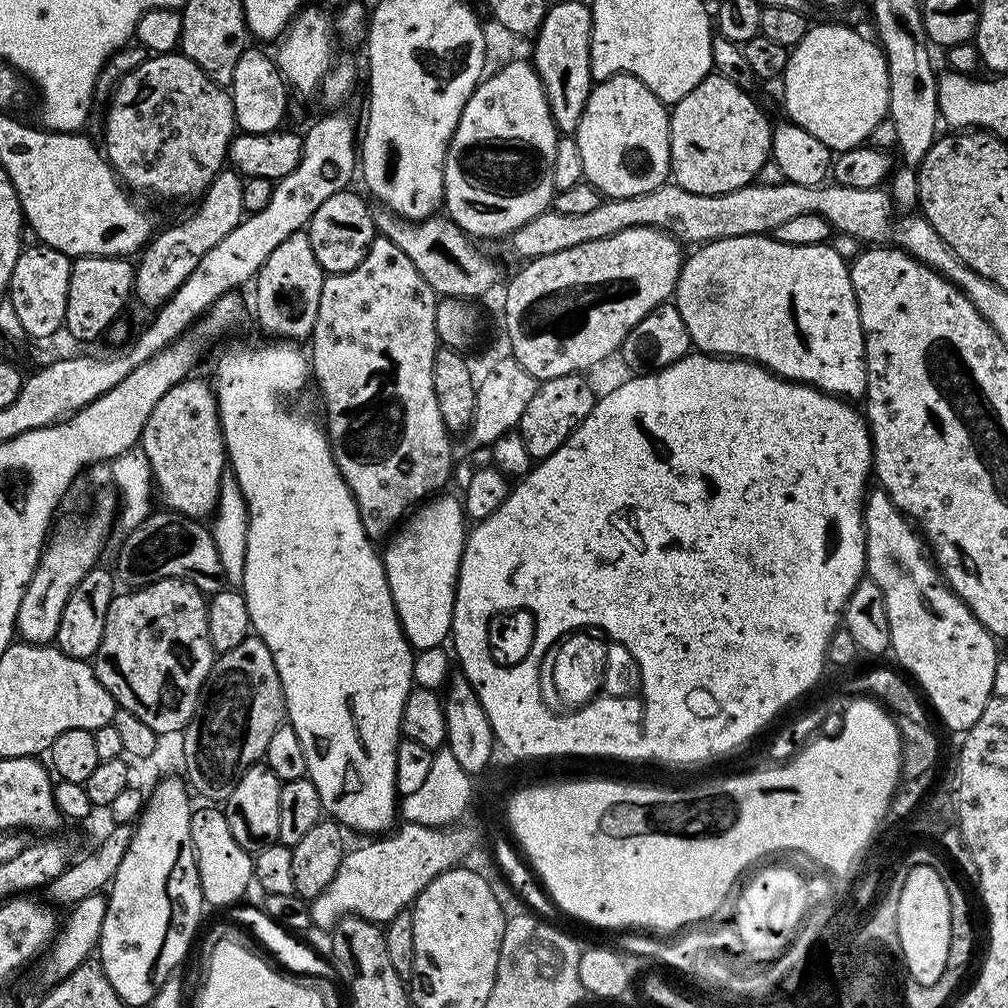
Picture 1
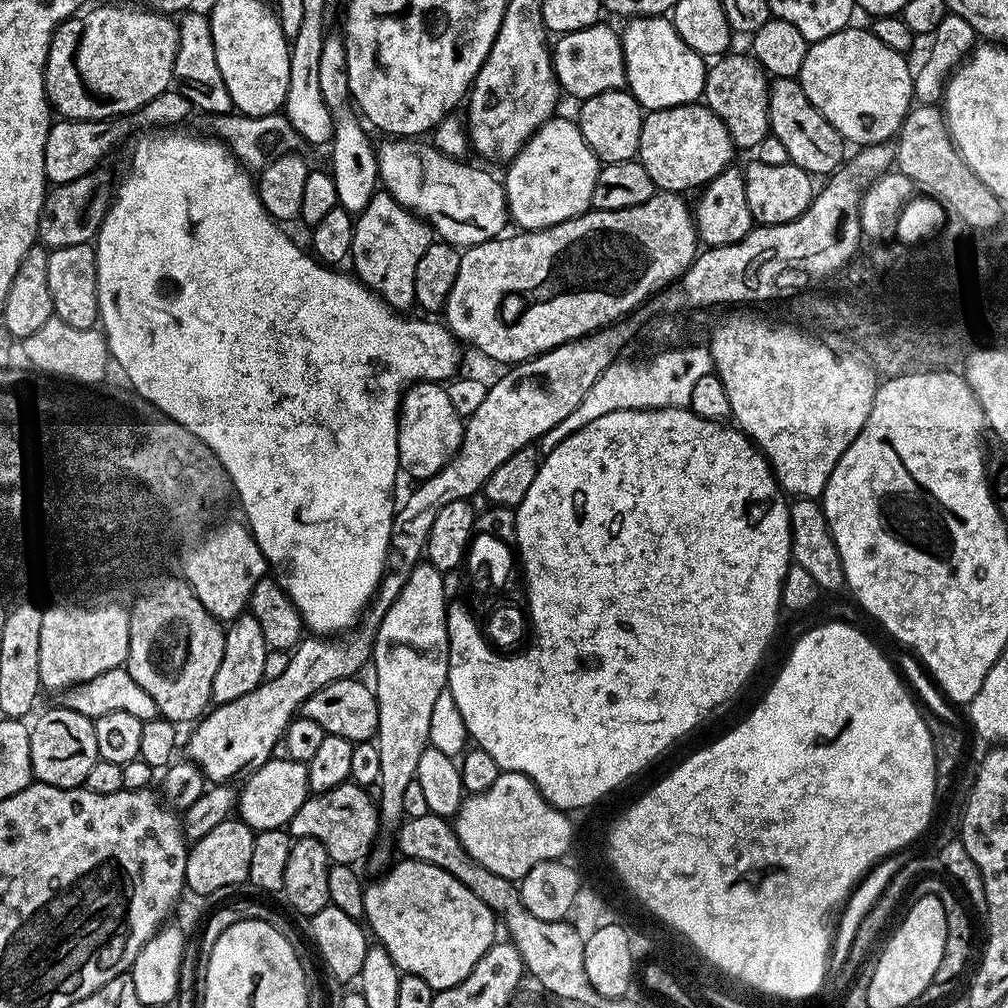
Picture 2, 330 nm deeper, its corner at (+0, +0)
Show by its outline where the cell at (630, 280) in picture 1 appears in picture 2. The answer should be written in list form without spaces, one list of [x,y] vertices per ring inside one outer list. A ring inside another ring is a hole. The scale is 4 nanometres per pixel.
[[[657,191],[642,206],[630,206],[626,210],[589,210],[581,216],[570,218],[566,222],[558,222],[549,228],[535,230],[520,230],[511,236],[505,234],[495,240],[487,240],[473,248],[463,249],[460,253],[460,265],[458,266],[458,278],[454,278],[454,286],[450,290],[448,300],[442,309],[446,327],[457,341],[465,345],[473,344],[476,352],[490,355],[492,358],[510,365],[521,364],[524,360],[533,360],[541,352],[549,352],[563,344],[569,344],[572,340],[581,340],[600,328],[606,328],[609,324],[617,323],[621,318],[627,317],[643,305],[644,301],[651,300],[661,288],[675,284],[684,271],[692,265],[698,251],[698,237],[696,234],[696,221],[693,209],[687,204],[683,195],[674,192]]]

